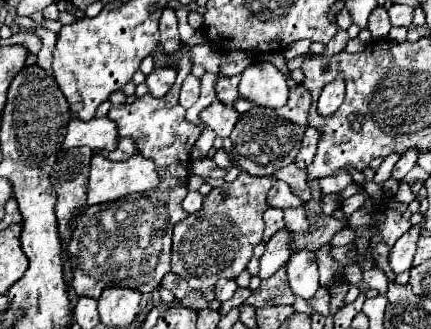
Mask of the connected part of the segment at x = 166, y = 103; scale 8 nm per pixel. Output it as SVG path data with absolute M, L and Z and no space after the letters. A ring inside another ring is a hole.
M190 44L180 50L178 78L170 92L162 98L150 96L136 98L134 104L112 106L108 118L118 124L120 138L132 138L138 152L150 156L158 168L160 184L156 190L148 190L140 198L120 198L116 202L84 206L84 214L70 240L70 262L72 262L72 288L78 296L98 298L108 286L136 288L142 294L156 290L170 270L170 244L174 224L184 220L188 212L182 208L182 200L188 194L188 176L192 168L190 152L194 142L204 130L204 124L186 120L186 110L178 102L182 80L190 74Z

